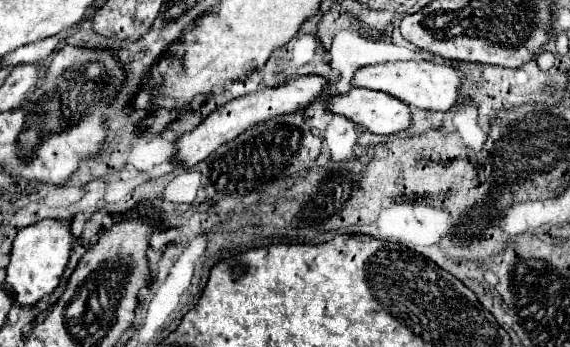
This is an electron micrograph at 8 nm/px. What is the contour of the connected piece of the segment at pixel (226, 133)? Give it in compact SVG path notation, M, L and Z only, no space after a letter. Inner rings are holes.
M305 75L299 79L293 79L285 85L279 85L275 89L265 89L265 91L257 91L257 93L249 93L245 97L233 99L229 103L225 103L223 107L219 107L215 113L211 113L197 129L193 129L191 133L183 135L177 145L179 145L179 161L183 167L193 167L199 161L207 159L217 147L221 147L223 143L229 143L231 139L239 137L243 131L265 123L271 117L283 117L283 115L293 115L295 111L303 111L305 107L309 107L315 99L319 99L323 95L323 91L329 89L329 81L321 75Z

